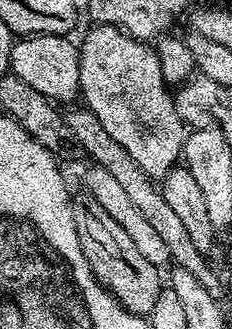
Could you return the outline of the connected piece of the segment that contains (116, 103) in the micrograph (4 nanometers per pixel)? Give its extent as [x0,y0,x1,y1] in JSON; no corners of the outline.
[79,24,188,178]

